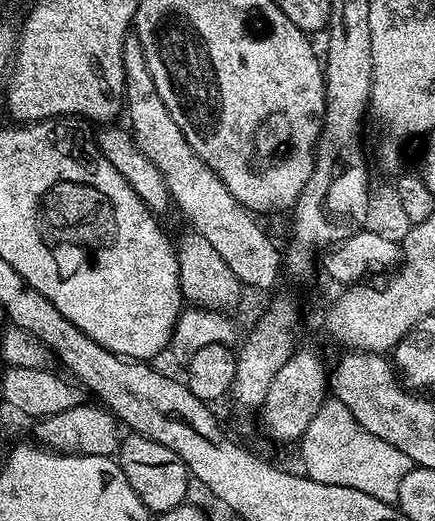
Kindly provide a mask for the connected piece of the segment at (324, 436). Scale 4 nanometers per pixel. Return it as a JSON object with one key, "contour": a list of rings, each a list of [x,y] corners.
{"contour":[[[333,396],[325,399],[314,421],[301,436],[298,447],[303,471],[312,481],[322,485],[350,486],[391,505],[398,502],[398,487],[414,466],[400,450],[366,431],[350,410]]]}

